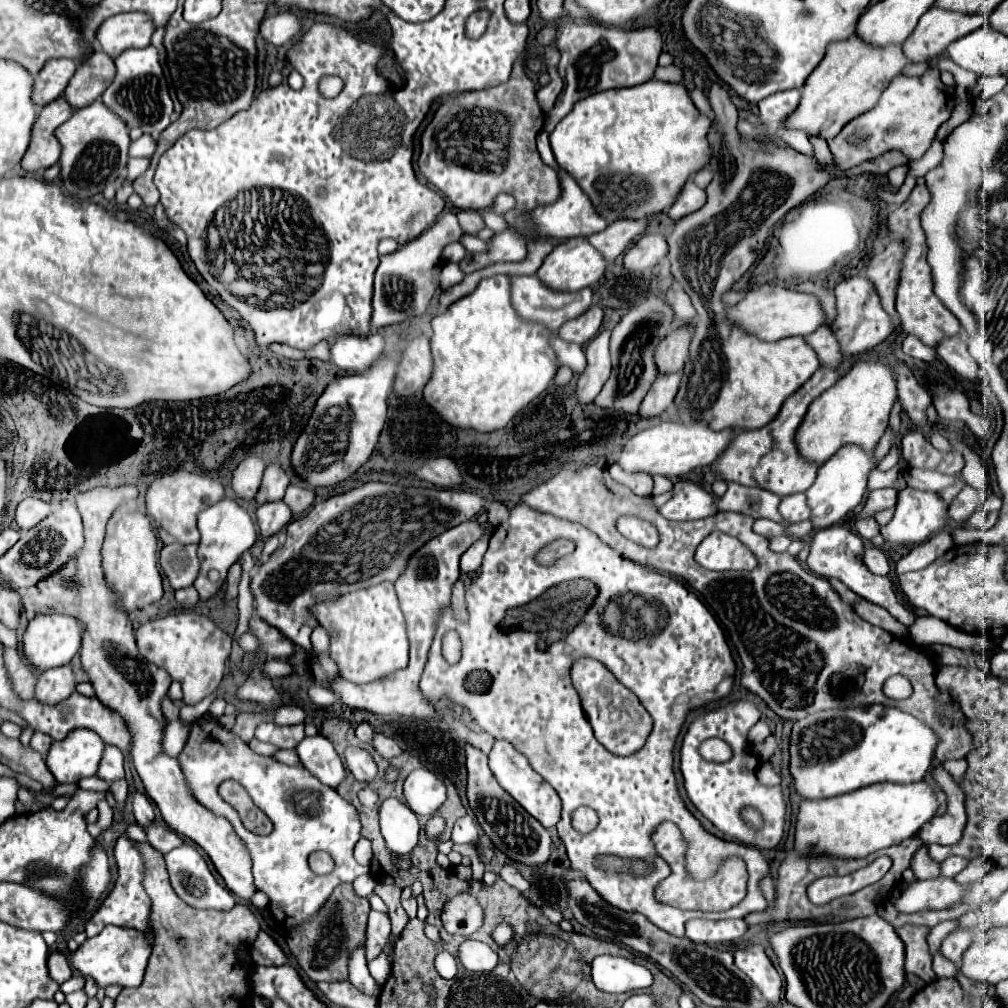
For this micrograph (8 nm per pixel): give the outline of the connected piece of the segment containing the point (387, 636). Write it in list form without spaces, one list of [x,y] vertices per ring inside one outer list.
[[[382,582],[366,590],[344,594],[334,602],[314,606],[312,612],[326,630],[334,630],[338,634],[336,640],[330,642],[330,654],[338,662],[340,672],[346,680],[364,684],[407,666],[406,622],[392,582]]]

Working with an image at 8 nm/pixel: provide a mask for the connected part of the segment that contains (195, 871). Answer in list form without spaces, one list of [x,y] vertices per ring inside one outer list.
[[[182,844],[174,850],[170,850],[164,858],[166,858],[166,870],[170,874],[172,888],[178,894],[178,898],[182,898],[188,906],[200,908],[200,910],[222,910],[224,912],[224,910],[230,910],[236,904],[234,896],[216,882],[206,860],[190,844]]]

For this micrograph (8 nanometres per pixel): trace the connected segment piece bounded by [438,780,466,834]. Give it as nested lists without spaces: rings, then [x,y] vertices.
[[[446,780],[446,786],[448,786],[448,800],[444,802],[444,806],[440,806],[438,814],[440,814],[440,816],[444,816],[444,818],[448,820],[448,830],[446,830],[446,834],[450,834],[452,824],[454,824],[458,818],[462,818],[462,816],[466,814],[466,808],[462,806],[460,796],[458,796],[458,792],[456,792],[454,784],[452,784],[450,780]]]

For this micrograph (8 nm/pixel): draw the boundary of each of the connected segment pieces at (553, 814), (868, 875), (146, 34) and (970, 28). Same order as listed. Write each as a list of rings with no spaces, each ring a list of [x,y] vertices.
[[[494,740],[494,746],[488,754],[490,758],[490,770],[494,772],[498,784],[528,812],[532,814],[544,828],[552,828],[558,824],[560,820],[560,798],[556,794],[556,790],[538,776],[538,772],[534,772],[528,766],[528,760],[522,752],[518,752],[510,742],[506,740]]]
[[[880,856],[872,864],[868,864],[866,868],[860,868],[860,870],[856,870],[852,874],[820,878],[820,880],[816,880],[808,887],[808,897],[816,906],[824,906],[824,904],[832,902],[834,898],[854,894],[860,888],[878,882],[888,872],[890,866],[892,866],[892,860],[888,856]]]
[[[142,12],[116,14],[98,28],[98,48],[110,58],[118,58],[128,48],[146,48],[154,32],[152,18]]]
[[[930,8],[922,14],[918,26],[902,44],[902,52],[910,62],[928,62],[942,56],[954,40],[978,30],[988,20],[980,14],[958,14]]]

